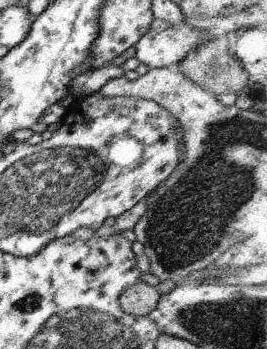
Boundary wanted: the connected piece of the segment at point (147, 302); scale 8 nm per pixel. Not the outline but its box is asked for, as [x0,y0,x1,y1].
[119,280,161,317]

